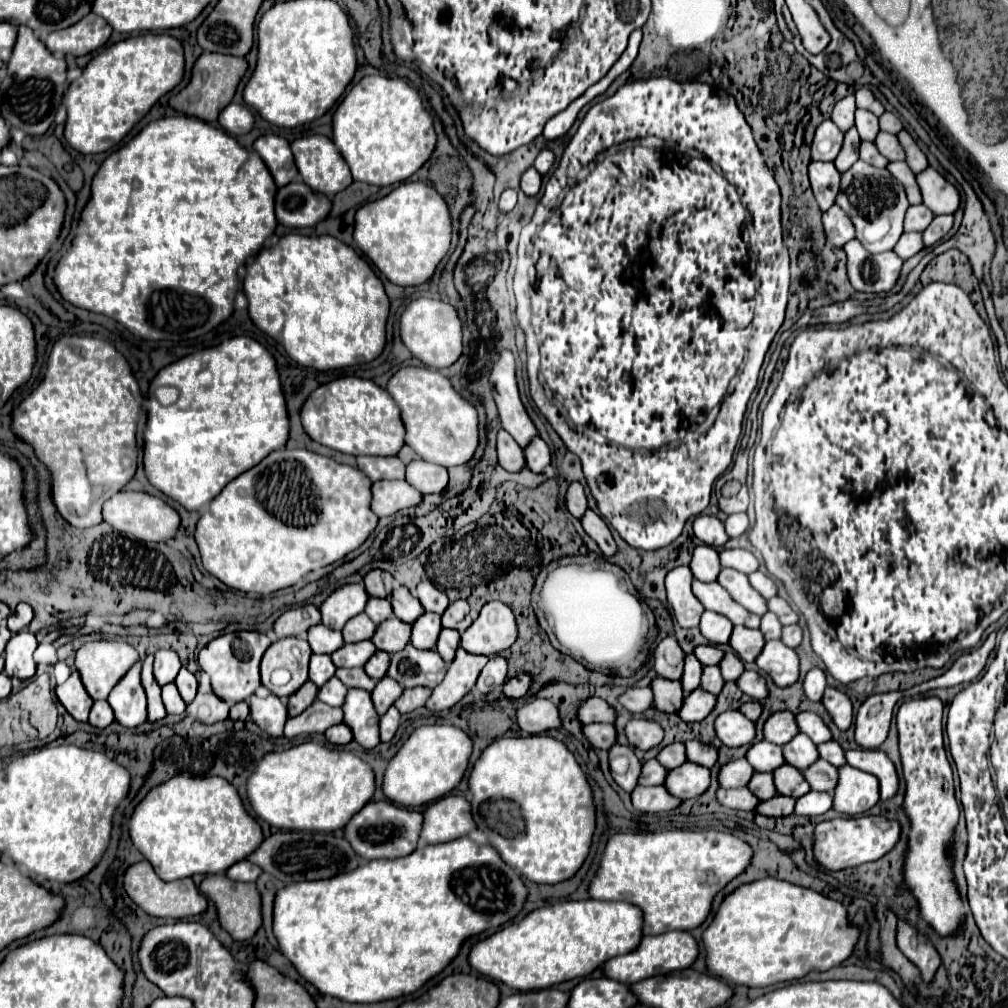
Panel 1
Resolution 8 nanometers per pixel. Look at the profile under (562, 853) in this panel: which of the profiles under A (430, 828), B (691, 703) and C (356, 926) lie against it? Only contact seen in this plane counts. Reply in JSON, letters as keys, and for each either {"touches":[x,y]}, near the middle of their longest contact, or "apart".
{"A":{"touches":[471,813]},"B":"apart","C":{"touches":[503,860]}}

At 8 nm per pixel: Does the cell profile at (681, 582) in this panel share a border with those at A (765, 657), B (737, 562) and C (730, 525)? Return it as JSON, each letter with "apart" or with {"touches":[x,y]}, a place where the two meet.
{"A":"apart","B":"apart","C":"apart"}

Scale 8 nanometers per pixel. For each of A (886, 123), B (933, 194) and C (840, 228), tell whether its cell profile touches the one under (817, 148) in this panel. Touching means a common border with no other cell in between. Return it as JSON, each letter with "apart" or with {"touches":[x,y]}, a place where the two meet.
{"A":"apart","B":"apart","C":"apart"}

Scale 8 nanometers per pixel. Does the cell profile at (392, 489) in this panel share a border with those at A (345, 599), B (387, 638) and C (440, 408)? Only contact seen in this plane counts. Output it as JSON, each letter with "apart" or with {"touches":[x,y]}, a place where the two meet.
{"A":"apart","B":"apart","C":"apart"}

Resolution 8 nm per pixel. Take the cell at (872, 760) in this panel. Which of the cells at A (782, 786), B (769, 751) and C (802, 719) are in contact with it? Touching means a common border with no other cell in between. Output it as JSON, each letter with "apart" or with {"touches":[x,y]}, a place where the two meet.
{"A":"apart","B":"apart","C":"apart"}

